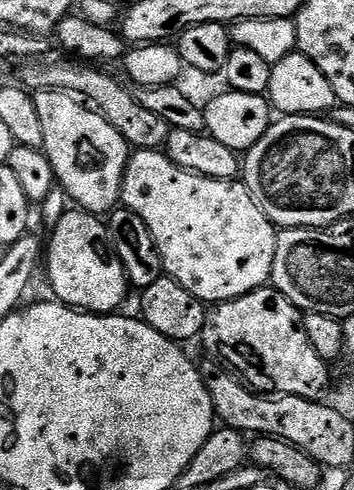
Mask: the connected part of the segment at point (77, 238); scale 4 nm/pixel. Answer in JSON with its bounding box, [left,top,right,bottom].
[47,209,131,315]

